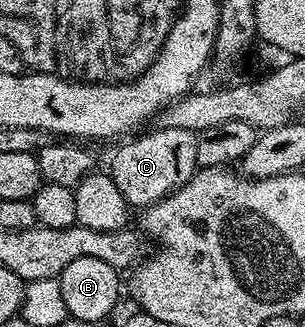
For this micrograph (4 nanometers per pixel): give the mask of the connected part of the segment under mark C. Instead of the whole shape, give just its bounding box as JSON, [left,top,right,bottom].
[110,125,199,209]

